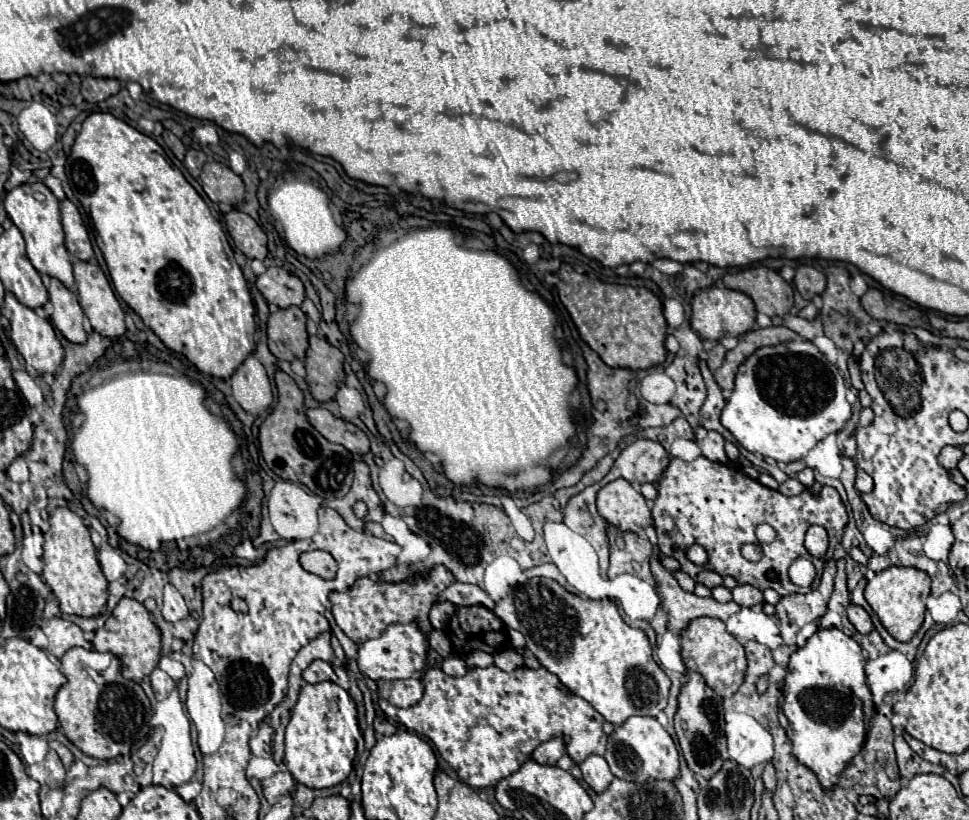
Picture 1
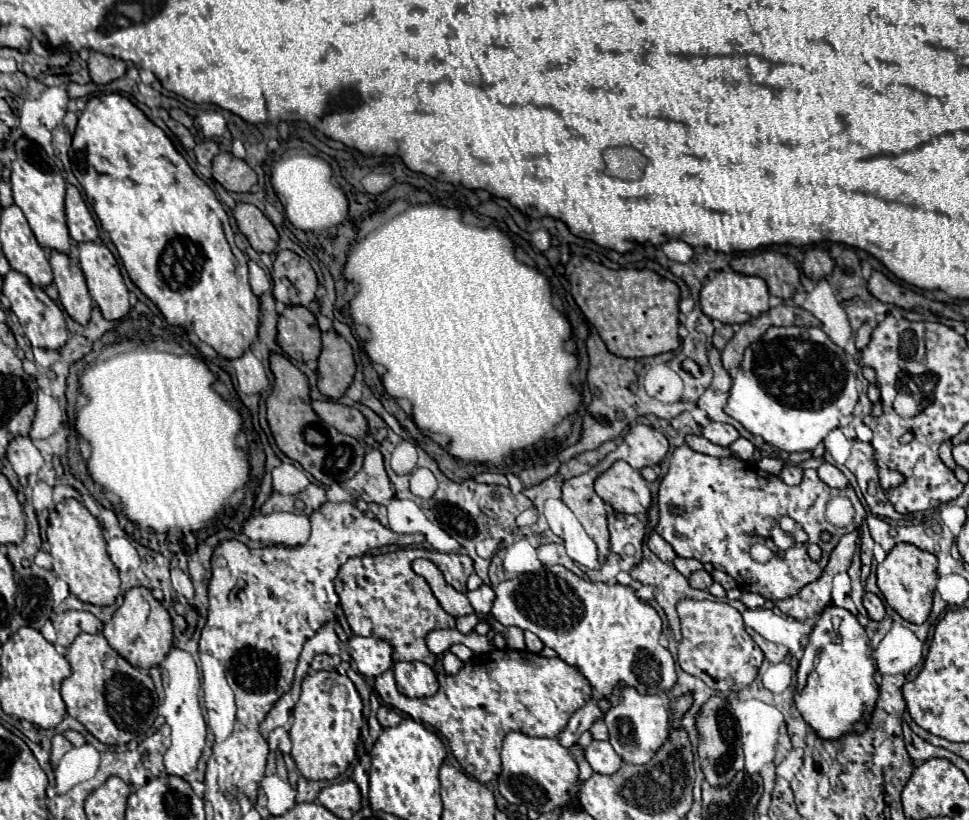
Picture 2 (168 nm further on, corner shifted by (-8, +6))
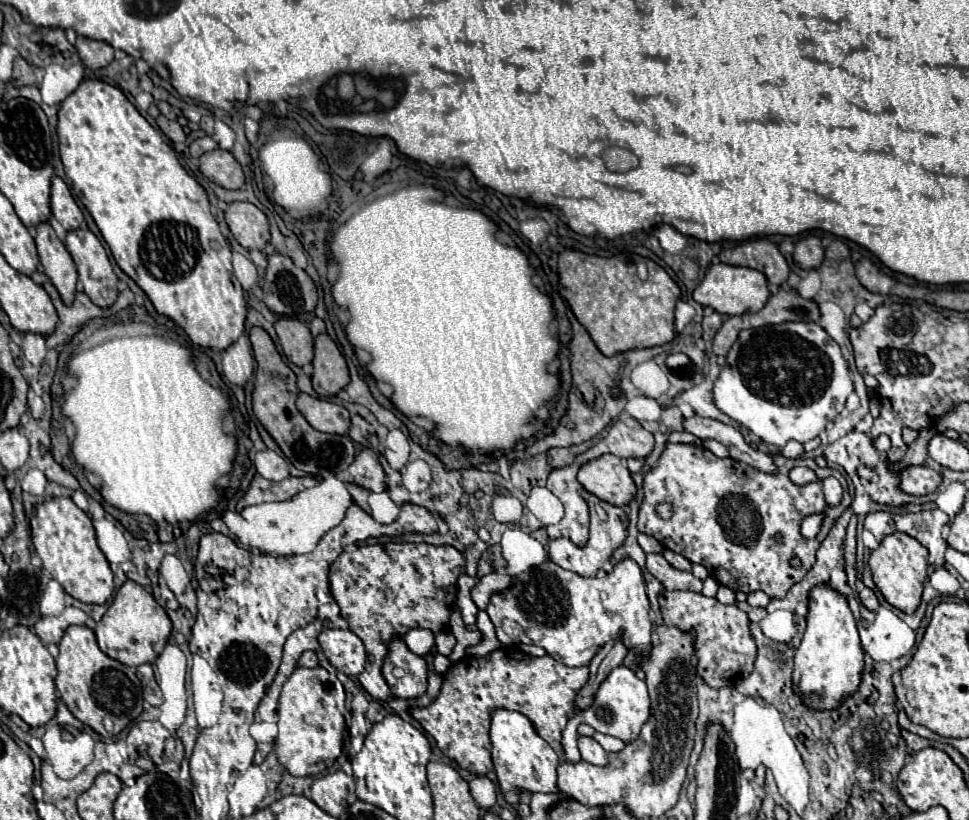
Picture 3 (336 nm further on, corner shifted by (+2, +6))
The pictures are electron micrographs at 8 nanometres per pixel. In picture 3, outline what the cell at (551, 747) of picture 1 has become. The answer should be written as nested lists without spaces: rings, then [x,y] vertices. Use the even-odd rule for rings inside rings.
[[[620,637],[608,641],[596,653],[596,657],[590,663],[590,679],[588,679],[586,687],[578,693],[578,709],[586,707],[586,703],[592,703],[592,695],[598,689],[598,683],[602,683],[602,679],[606,679],[606,675],[624,661],[626,653],[628,653],[628,649]]]

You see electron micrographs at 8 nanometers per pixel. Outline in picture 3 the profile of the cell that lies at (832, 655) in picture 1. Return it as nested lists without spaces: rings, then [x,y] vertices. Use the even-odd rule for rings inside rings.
[[[822,583],[812,587],[810,591],[810,603],[808,603],[808,615],[806,615],[808,627],[804,631],[800,647],[794,651],[794,683],[798,695],[804,699],[804,703],[812,709],[834,709],[838,707],[840,699],[852,695],[858,689],[860,673],[864,667],[864,651],[860,647],[860,637],[856,629],[856,619],[848,607],[846,597],[836,591],[832,585]]]

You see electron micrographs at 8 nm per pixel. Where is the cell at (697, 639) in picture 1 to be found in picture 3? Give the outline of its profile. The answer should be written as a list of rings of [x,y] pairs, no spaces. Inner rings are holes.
[[[662,591],[660,611],[666,625],[682,629],[696,629],[696,655],[698,675],[714,689],[734,685],[748,677],[756,661],[756,643],[750,635],[750,619],[736,605],[722,605],[718,599],[704,597],[694,591]]]

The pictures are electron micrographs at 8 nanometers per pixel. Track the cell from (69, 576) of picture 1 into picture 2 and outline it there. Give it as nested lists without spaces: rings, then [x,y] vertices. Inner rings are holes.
[[[66,499],[62,507],[50,515],[50,525],[46,529],[50,555],[54,573],[68,583],[70,593],[74,593],[80,601],[92,605],[112,605],[118,591],[120,579],[118,569],[108,557],[106,541],[100,523],[90,515],[90,511],[76,499]]]

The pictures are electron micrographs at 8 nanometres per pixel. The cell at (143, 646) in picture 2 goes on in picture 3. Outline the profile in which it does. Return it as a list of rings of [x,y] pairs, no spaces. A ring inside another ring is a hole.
[[[126,581],[118,589],[112,605],[108,607],[108,611],[104,613],[104,617],[98,621],[94,629],[100,649],[108,657],[128,667],[138,667],[142,663],[154,663],[156,657],[162,653],[164,645],[168,643],[170,631],[172,631],[172,621],[166,615],[166,611],[156,603],[156,599],[148,591],[144,591],[142,585],[134,581]]]

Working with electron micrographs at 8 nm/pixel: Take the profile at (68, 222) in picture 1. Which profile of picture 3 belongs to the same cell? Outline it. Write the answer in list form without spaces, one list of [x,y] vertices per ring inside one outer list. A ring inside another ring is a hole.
[[[52,177],[52,191],[50,191],[50,209],[58,223],[66,229],[78,229],[84,225],[84,215],[76,205],[68,185],[60,177]]]

